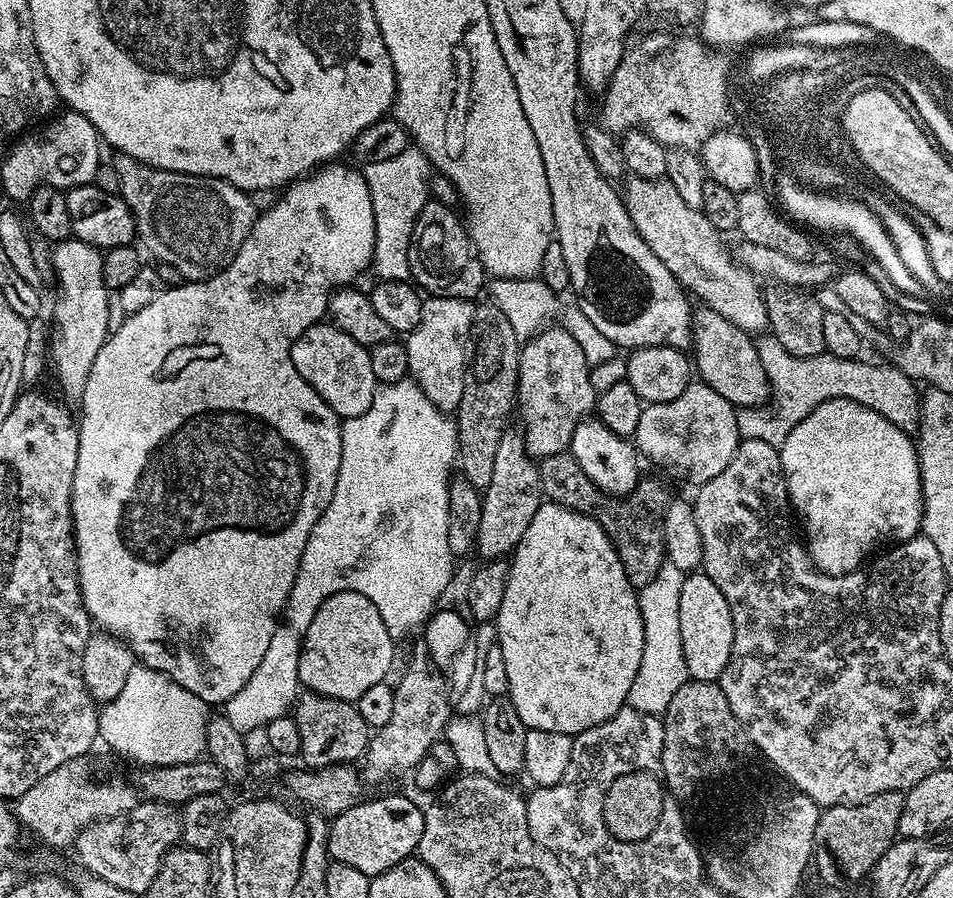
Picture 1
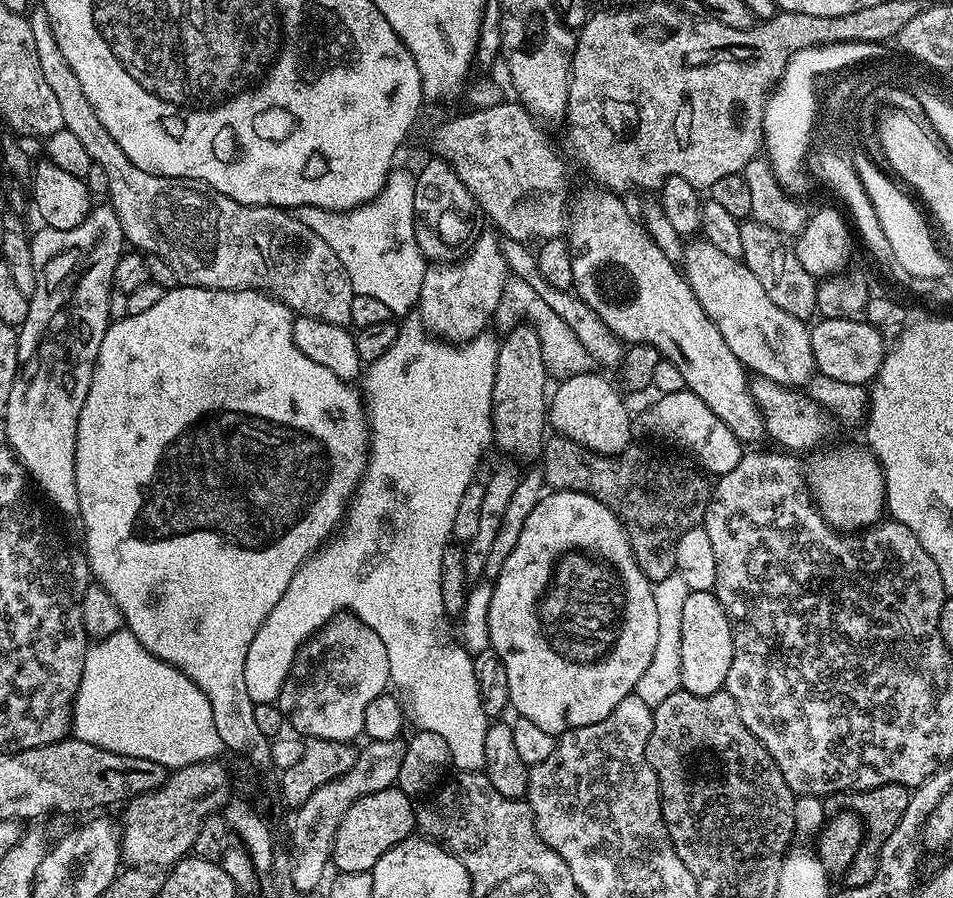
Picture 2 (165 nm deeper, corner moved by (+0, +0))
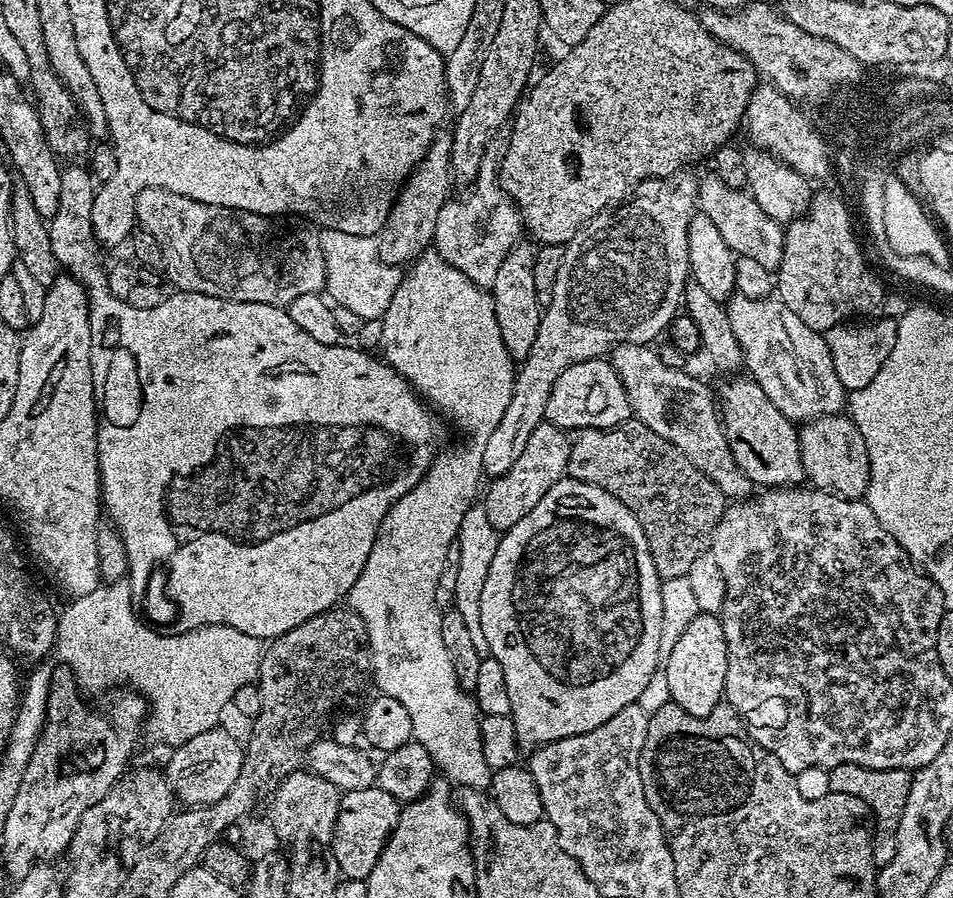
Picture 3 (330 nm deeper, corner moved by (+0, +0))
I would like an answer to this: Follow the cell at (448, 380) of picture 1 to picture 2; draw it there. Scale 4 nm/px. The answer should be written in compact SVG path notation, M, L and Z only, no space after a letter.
M477 235L468 251L459 260L455 262L436 262L426 268L418 305L421 320L419 320L419 323L433 337L449 342L472 342L475 341L472 339L487 324L491 325L493 323L499 300L502 298L503 290L510 279L509 269L500 249L500 243L499 239L492 236Z

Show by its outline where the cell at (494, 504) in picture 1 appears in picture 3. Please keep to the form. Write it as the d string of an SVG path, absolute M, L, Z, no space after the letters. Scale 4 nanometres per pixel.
M531 239L517 242L502 260L502 266L498 266L498 275L490 289L494 318L498 318L502 342L514 362L524 360L530 354L530 346L534 346L534 338L538 338L542 305L538 302L538 290L534 290L536 249L537 245Z

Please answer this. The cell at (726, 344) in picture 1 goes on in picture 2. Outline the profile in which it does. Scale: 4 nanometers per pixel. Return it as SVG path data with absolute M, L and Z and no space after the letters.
M756 376L751 386L752 397L764 419L764 431L767 439L776 443L773 445L792 454L808 454L831 441L828 439L832 436L834 417L832 413L824 411L821 404L814 402L807 391L785 388L778 382L770 382L770 378L765 376Z

